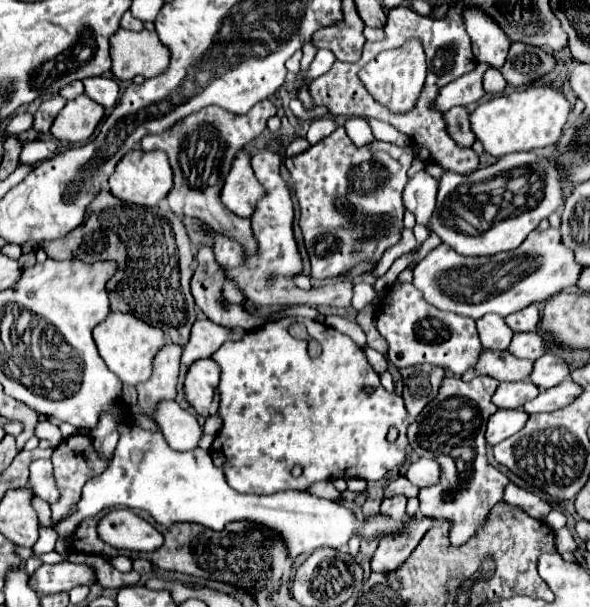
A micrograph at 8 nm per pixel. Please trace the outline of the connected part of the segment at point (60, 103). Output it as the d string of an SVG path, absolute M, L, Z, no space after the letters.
M56 95L56 97L44 101L44 103L38 107L38 111L34 113L34 125L32 125L32 127L34 127L38 133L48 133L48 129L50 129L50 125L52 125L52 119L58 115L58 111L64 107L64 103L66 103L66 99L62 99L60 95Z

